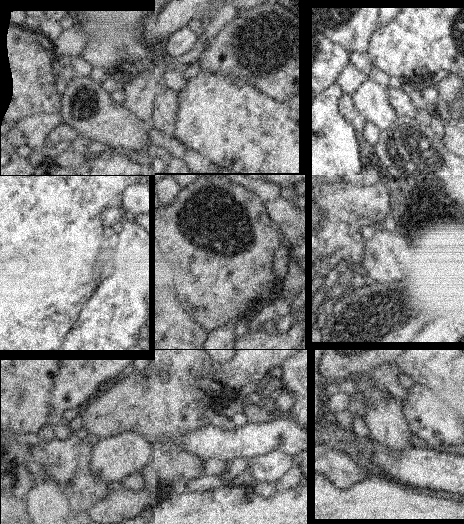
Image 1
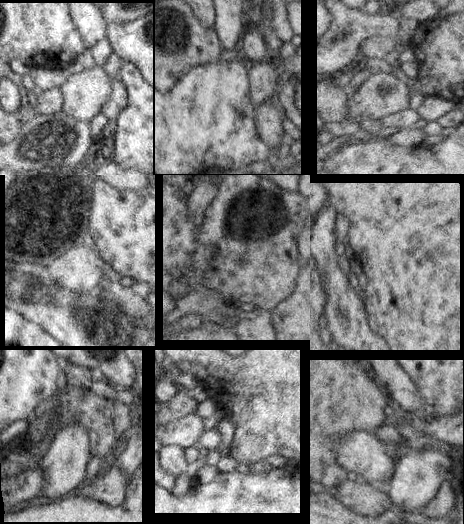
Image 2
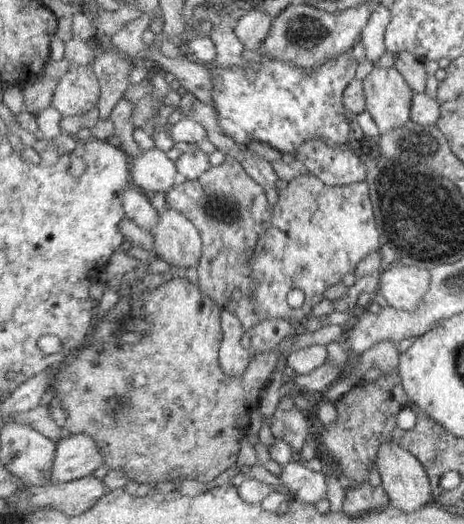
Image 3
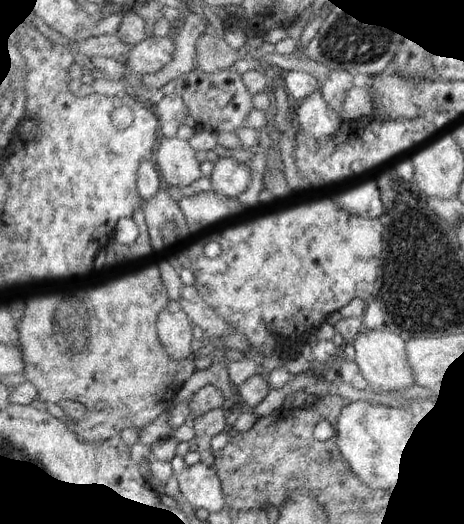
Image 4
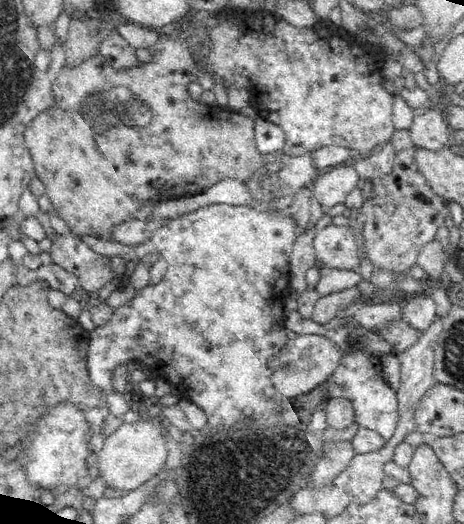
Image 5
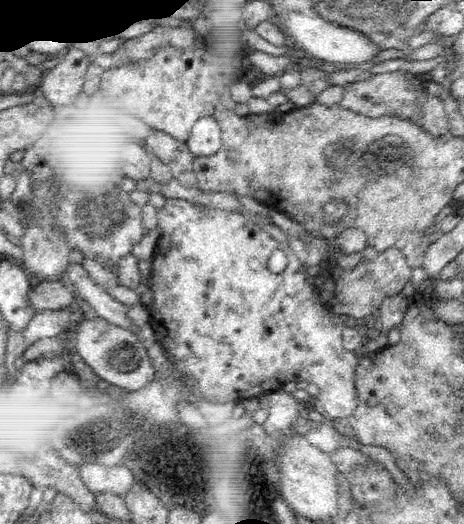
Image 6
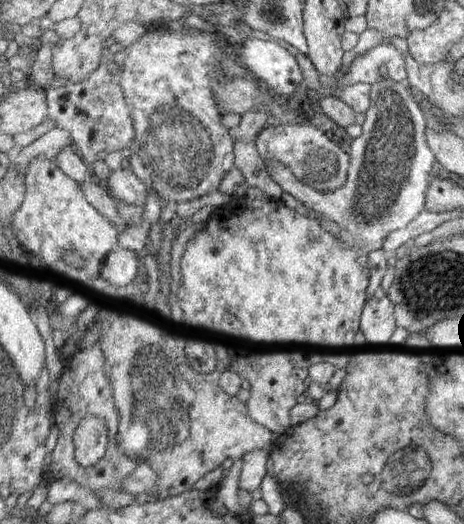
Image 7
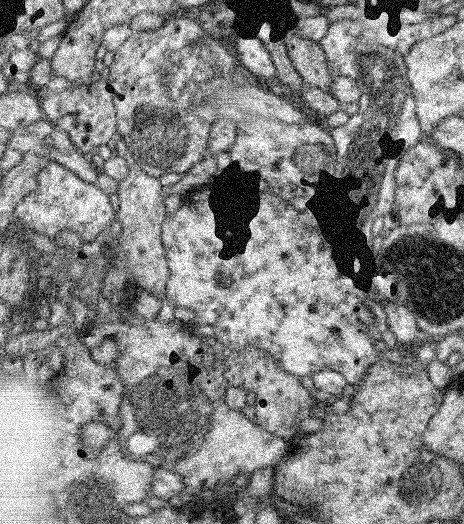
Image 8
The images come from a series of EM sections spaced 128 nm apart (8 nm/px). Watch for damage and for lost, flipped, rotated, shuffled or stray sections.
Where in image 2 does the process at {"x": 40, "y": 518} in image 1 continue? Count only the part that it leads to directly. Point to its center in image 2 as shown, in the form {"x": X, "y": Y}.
{"x": 415, "y": 480}

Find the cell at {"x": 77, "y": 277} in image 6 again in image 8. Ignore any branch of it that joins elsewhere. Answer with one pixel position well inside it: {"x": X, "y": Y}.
{"x": 371, "y": 146}

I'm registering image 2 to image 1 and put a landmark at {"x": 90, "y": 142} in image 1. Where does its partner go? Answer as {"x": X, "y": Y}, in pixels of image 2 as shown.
{"x": 377, "y": 128}

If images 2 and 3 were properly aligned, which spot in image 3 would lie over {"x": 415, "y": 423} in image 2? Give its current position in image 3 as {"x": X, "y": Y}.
{"x": 34, "y": 415}

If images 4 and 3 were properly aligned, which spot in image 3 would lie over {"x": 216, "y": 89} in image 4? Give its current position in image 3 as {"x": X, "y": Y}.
{"x": 136, "y": 93}

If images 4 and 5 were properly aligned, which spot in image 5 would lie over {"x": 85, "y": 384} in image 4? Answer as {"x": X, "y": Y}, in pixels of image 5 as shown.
{"x": 84, "y": 146}

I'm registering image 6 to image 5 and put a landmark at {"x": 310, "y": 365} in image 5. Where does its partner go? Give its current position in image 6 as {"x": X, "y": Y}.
{"x": 111, "y": 356}

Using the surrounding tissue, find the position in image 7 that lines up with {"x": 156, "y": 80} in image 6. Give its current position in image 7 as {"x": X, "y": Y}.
{"x": 41, "y": 206}

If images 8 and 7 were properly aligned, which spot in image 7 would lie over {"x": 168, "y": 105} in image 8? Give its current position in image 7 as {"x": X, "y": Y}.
{"x": 182, "y": 109}

